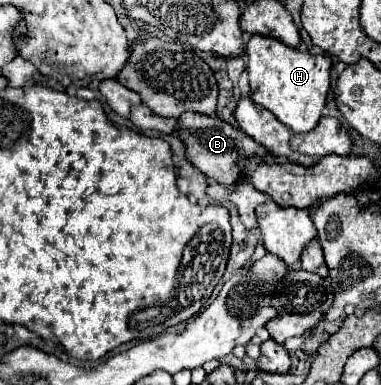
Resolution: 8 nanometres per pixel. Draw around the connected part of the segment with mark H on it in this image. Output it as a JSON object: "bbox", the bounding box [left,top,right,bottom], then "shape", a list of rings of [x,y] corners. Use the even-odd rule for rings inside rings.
{"bbox":[247,34,331,132],"shape":[[[259,34],[251,36],[247,42],[247,54],[251,100],[257,106],[273,112],[277,120],[289,126],[293,132],[311,132],[323,116],[323,108],[327,104],[327,92],[331,84],[331,58],[295,50],[275,38]]]}

